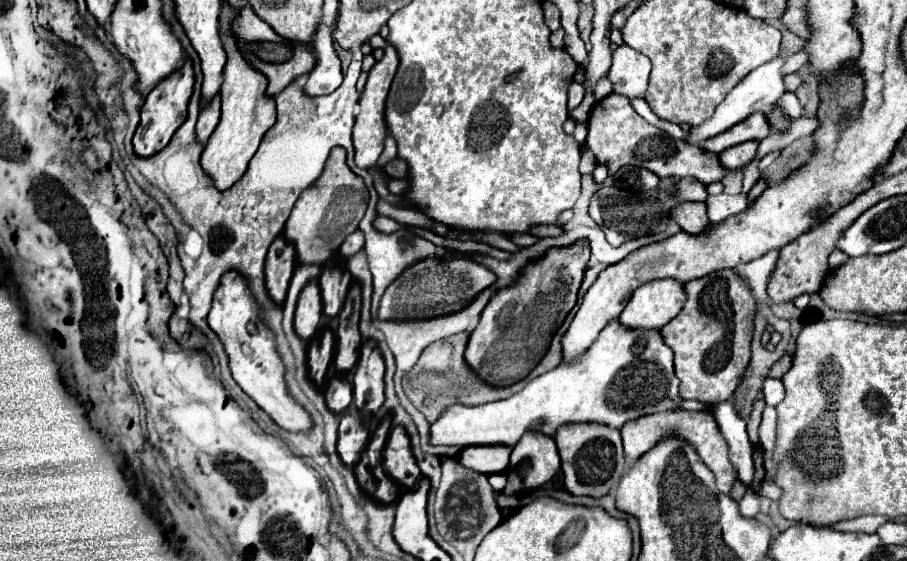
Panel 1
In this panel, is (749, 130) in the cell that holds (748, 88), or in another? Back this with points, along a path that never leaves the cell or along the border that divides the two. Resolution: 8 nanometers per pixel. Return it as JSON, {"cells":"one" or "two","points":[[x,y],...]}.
{"cells":"two","points":[[699,145],[708,140],[715,139],[716,136],[723,135],[730,128],[736,127],[736,124],[743,123],[754,112],[767,111]]}

